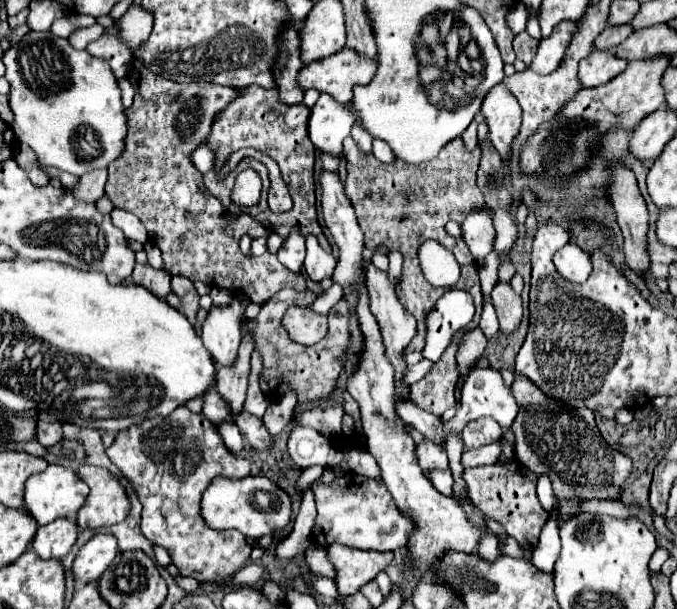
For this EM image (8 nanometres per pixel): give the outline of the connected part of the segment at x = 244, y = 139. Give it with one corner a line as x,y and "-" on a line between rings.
258,85
236,89
238,95
234,101
230,101
212,121
212,129
206,137
206,145
214,151
214,171
224,165
228,155
232,151
238,151
242,147
252,147
268,157
272,157
282,173
282,179
288,185
290,197
294,201
294,207
288,213
268,213
268,203
260,201
260,205
246,209
254,219
262,221
270,231
278,233
280,237
286,237
294,225
300,225
304,235
314,235
318,243
330,253
330,245
322,233
322,227
318,225
316,217
316,183
314,183
314,161
316,161
316,149
306,133
306,121
310,117
310,109
302,103
298,105
282,105
278,101
276,89
262,89

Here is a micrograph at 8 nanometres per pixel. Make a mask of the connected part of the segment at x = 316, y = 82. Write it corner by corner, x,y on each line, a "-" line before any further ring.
342,49
340,53
334,53
330,57
318,59
306,67
300,69
296,83
300,89
318,89
320,93
328,93
334,97
338,103
348,103
352,99
352,89
356,85
366,85
370,83
372,75
376,73
376,61
362,57
360,53
350,53
350,49

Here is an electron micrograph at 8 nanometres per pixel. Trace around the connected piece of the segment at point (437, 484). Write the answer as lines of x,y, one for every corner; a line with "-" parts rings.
430,470
427,475
437,491
451,497
453,495
453,478
450,470

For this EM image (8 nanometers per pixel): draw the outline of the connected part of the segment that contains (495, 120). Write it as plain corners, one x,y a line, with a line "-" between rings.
504,83
492,87
482,103
482,115
490,129
490,141
494,143
500,157
508,157
512,139
518,135
522,107
518,99
508,91

